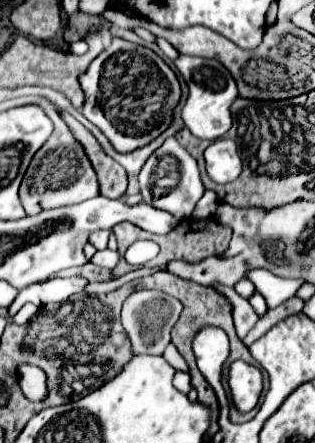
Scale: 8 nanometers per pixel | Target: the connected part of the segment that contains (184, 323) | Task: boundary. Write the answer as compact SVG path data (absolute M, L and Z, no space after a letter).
M166 270L156 272L156 274L154 274L154 282L156 282L156 284L152 284L152 286L158 286L160 292L170 294L170 296L178 298L178 300L184 304L184 310L182 310L182 314L180 314L180 320L178 320L178 322L174 324L174 328L172 328L172 344L180 350L180 354L184 354L184 358L186 358L186 362L188 362L188 366L190 366L192 386L198 390L198 398L204 400L206 404L212 404L212 414L214 414L214 418L218 418L218 398L216 398L214 390L210 388L210 384L204 380L204 376L200 374L200 370L198 370L198 366L196 366L196 356L194 356L194 352L192 352L192 340L196 338L196 334L198 334L200 328L204 328L204 326L218 326L218 328L222 328L222 330L230 336L232 356L238 358L238 360L244 360L244 362L248 362L248 364L258 366L258 362L252 358L252 354L248 352L248 348L246 348L246 346L238 340L238 336L236 336L234 322L232 322L232 308L230 308L232 304L230 304L228 298L222 298L222 294L220 294L218 290L206 288L206 286L200 286L200 284L194 284L194 282L190 282L190 280L176 278L174 274L170 274L170 272L166 272Z

